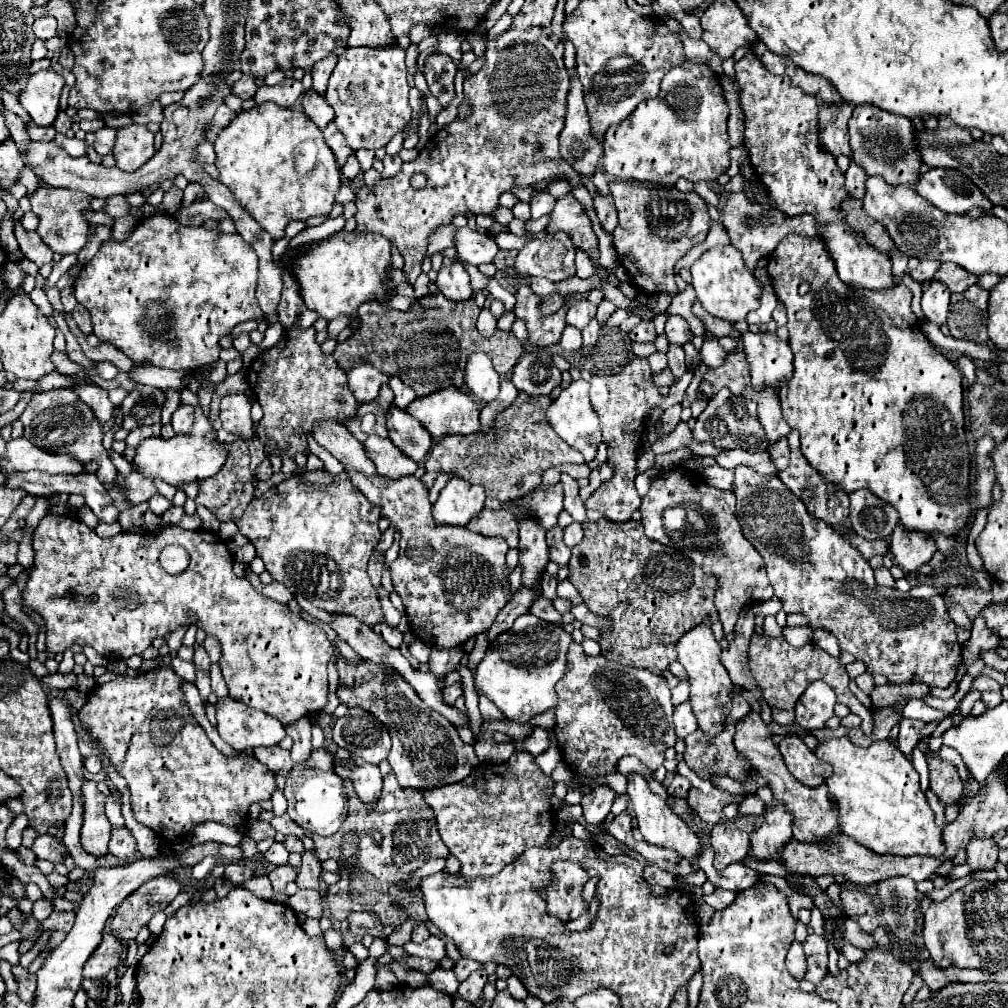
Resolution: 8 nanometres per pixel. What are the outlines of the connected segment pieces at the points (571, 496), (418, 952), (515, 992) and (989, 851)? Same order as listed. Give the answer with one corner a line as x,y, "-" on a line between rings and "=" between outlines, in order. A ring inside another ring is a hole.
561,475
561,483
563,483
563,489
565,489
565,511
577,521
577,523
583,523
587,517
585,517
585,505
579,497
579,487
577,487
577,481
569,475
=
429,937
427,941
423,943
413,943
409,941
407,945
403,945
403,949
409,953
409,955
415,955
415,957
429,957
433,961
439,961
445,957
445,943
439,939
439,937
=
511,975
511,977
507,979
507,983
509,983
509,987
507,987
507,989
509,989
509,993
511,993
515,999
521,999
521,1001
523,1001
523,999
527,999
529,991
525,989
525,985
523,985
515,975
=
973,835
971,843
967,845
967,865
971,865
973,869
993,869
997,863
997,853
999,847
993,841
983,841
981,837

